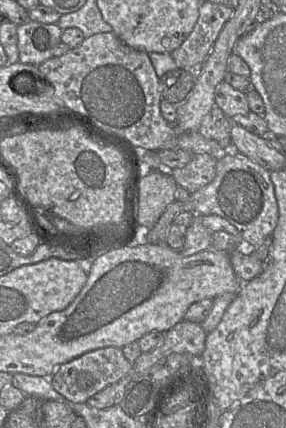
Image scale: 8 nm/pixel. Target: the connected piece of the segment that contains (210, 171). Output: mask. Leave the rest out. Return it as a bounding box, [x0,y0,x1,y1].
[171,154,216,194]

